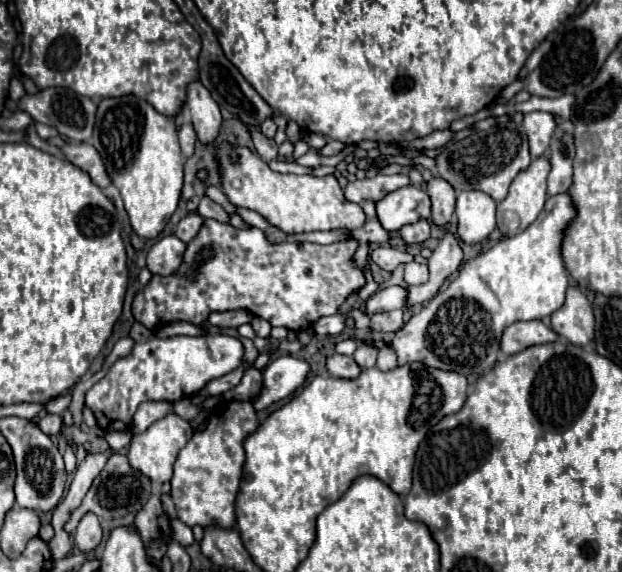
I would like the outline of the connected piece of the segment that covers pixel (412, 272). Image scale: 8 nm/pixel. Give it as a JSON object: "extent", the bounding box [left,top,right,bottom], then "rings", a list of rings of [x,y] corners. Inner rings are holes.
{"extent":[404,263,428,285],"rings":[[[408,263],[406,269],[404,269],[404,281],[408,285],[422,285],[428,281],[428,265],[422,265],[422,263]]]}

